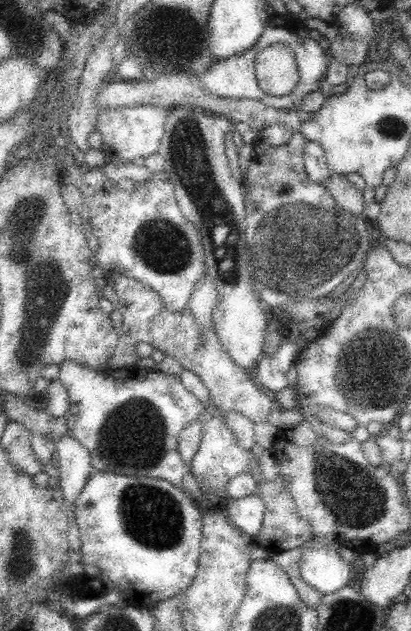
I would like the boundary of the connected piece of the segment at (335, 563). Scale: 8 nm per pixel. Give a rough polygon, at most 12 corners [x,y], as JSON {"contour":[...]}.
{"contour":[[311,543],[302,580],[327,595],[350,584],[340,544]]}

